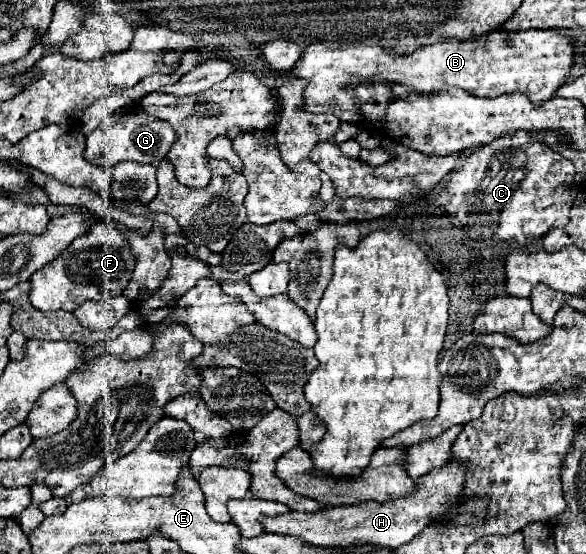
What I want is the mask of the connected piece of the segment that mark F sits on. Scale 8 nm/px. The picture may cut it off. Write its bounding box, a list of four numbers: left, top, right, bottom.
[30,220,134,312]

